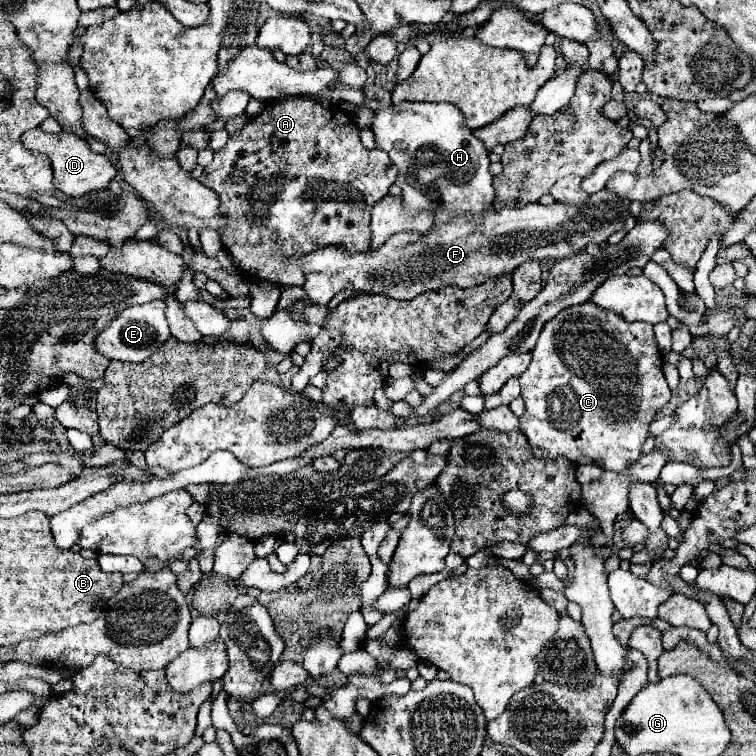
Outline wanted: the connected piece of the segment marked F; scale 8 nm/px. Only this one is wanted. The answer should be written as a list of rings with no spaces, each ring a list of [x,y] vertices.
[[[602,189],[590,195],[582,207],[562,203],[544,207],[540,203],[532,203],[522,209],[492,209],[484,215],[482,227],[470,227],[470,223],[458,215],[440,231],[398,233],[382,247],[368,249],[364,253],[348,253],[342,251],[342,247],[322,247],[298,259],[306,277],[304,293],[316,305],[326,305],[338,291],[344,289],[382,293],[392,299],[406,301],[448,285],[468,289],[484,283],[486,279],[512,273],[528,259],[558,261],[582,251],[590,243],[602,245],[614,231],[624,227],[624,221],[630,217],[628,205],[628,199],[618,199],[612,191]]]

